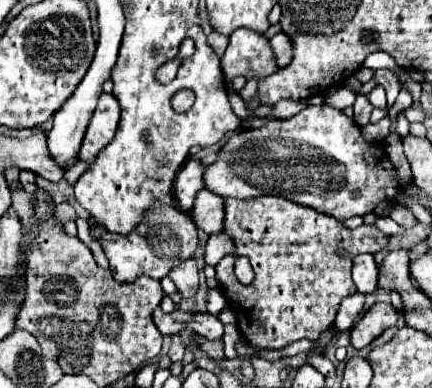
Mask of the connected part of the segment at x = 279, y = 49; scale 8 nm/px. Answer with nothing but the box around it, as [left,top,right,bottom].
[271,33,293,65]

